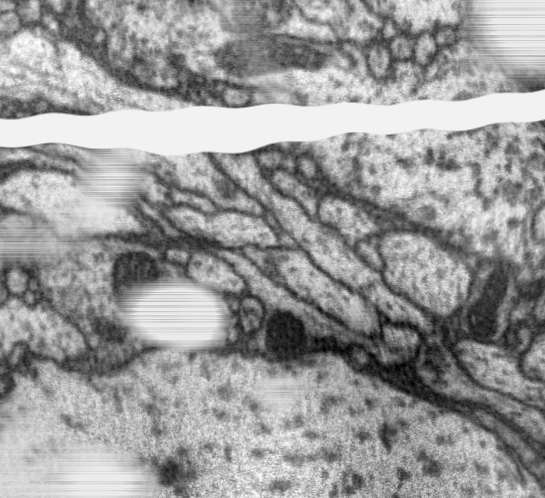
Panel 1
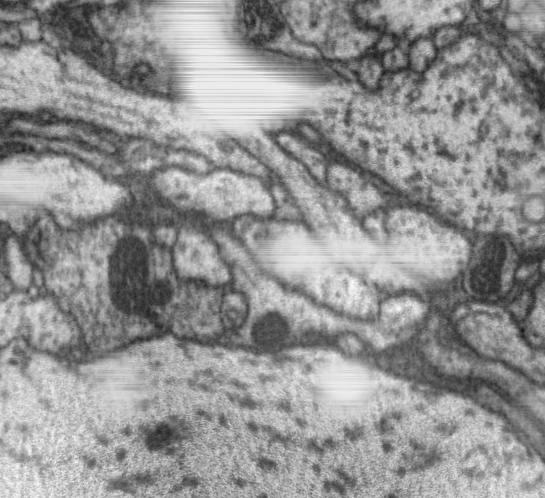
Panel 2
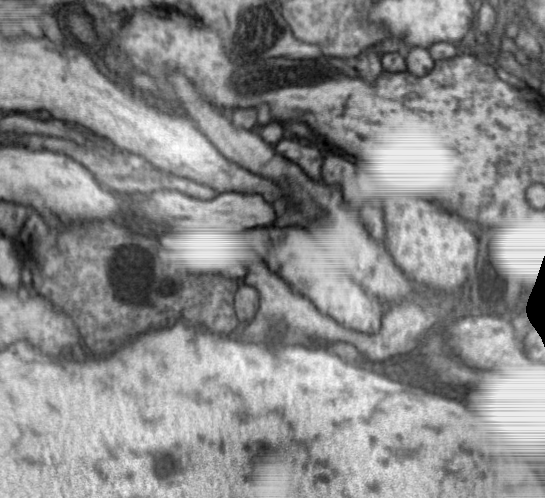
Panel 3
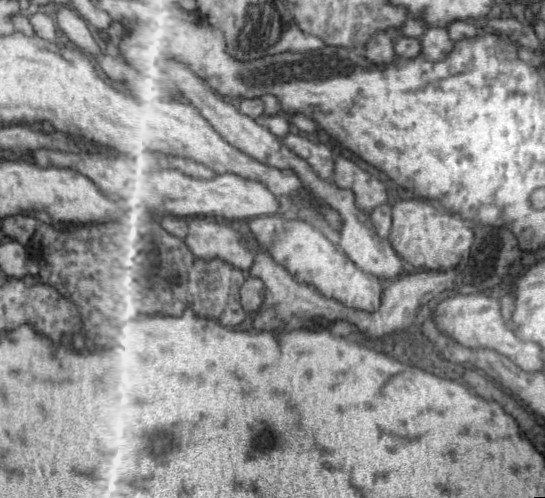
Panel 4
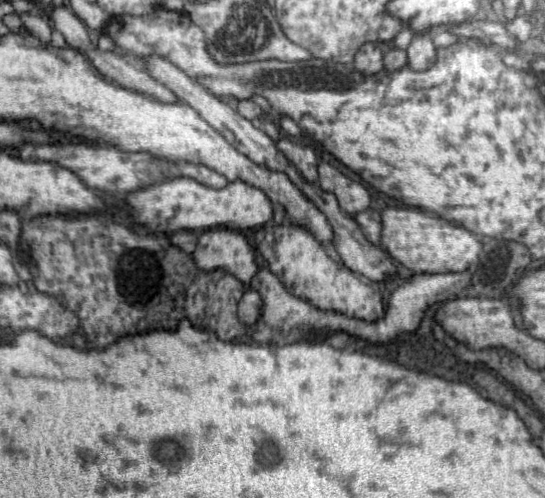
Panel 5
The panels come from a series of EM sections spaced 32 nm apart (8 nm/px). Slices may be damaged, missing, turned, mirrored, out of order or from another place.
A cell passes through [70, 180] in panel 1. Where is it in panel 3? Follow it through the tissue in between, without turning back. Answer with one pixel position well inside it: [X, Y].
[57, 186]

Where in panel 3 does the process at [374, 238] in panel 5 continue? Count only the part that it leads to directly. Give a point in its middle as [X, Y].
[373, 213]

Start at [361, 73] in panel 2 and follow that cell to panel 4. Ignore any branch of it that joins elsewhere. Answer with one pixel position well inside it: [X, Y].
[379, 49]

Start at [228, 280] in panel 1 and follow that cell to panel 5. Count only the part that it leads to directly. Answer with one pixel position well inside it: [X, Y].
[216, 248]

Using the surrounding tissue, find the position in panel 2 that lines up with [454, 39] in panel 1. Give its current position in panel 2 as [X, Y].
[458, 38]

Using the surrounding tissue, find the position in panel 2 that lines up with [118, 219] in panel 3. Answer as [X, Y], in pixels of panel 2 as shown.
[121, 209]

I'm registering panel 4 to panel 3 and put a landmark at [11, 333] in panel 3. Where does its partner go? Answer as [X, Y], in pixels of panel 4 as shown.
[13, 319]

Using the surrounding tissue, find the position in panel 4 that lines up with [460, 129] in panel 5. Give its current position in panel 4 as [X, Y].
[469, 114]

